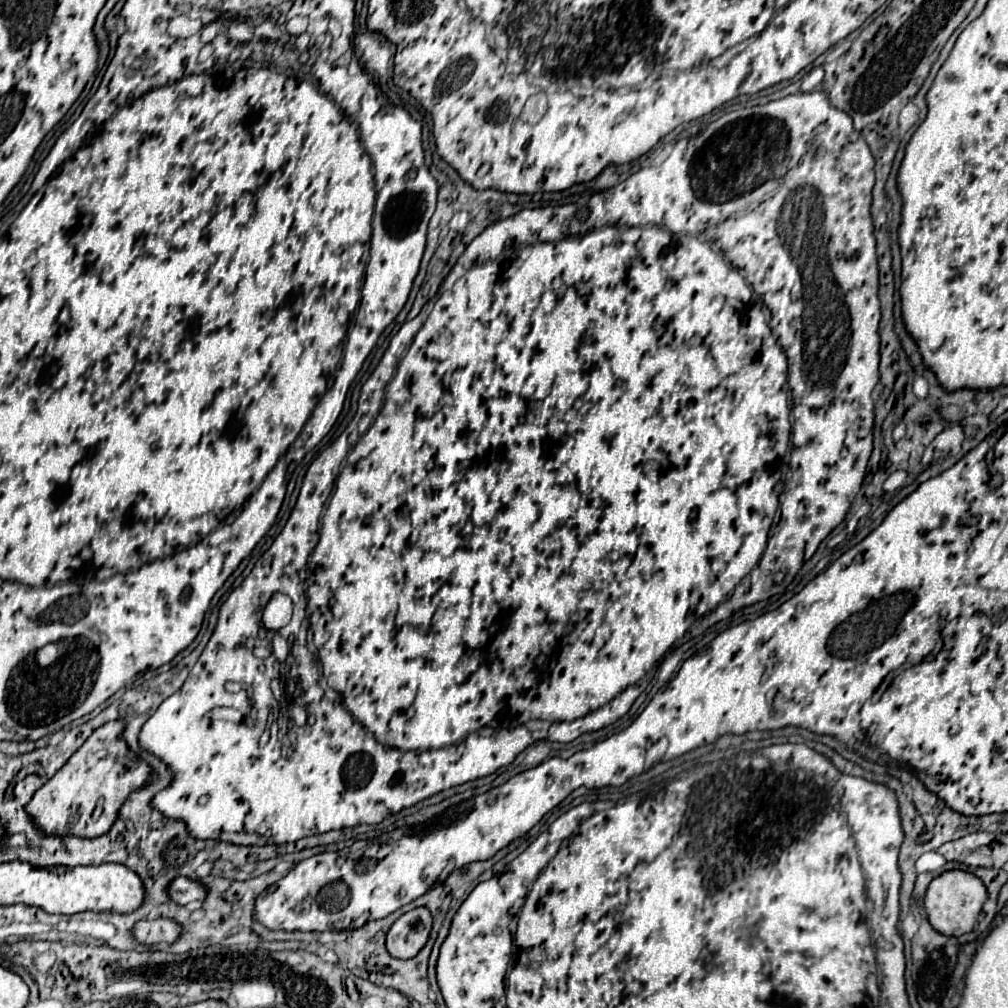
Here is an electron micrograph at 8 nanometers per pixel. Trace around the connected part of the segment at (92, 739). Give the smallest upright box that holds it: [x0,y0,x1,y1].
[25,721,151,839]

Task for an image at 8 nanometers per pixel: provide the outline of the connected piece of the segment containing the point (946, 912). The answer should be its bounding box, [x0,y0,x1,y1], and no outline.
[923,871,987,937]

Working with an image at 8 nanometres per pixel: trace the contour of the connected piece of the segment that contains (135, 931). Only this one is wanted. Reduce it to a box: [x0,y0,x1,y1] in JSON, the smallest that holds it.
[131,919,181,945]

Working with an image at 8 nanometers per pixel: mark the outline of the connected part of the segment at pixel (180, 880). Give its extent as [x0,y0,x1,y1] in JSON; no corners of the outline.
[169,877,207,905]

